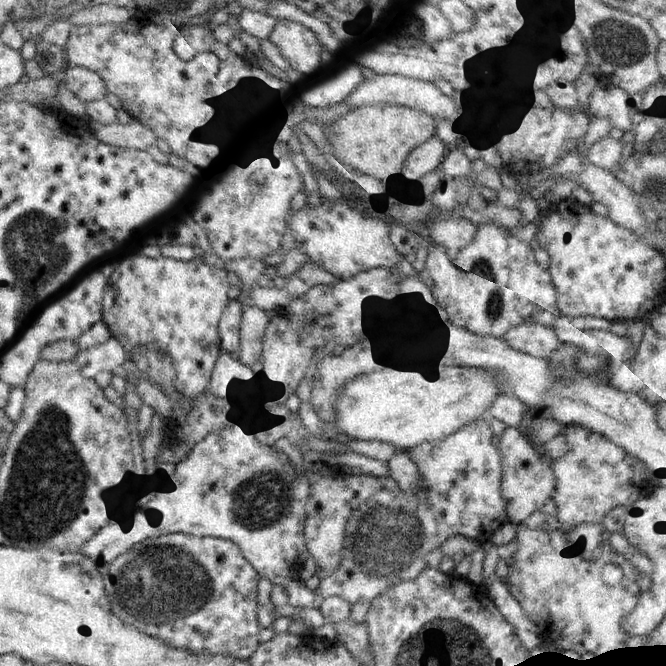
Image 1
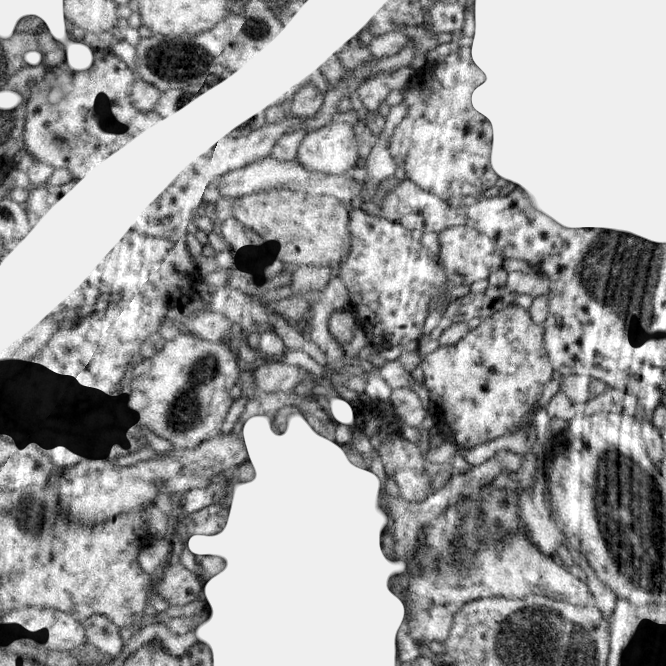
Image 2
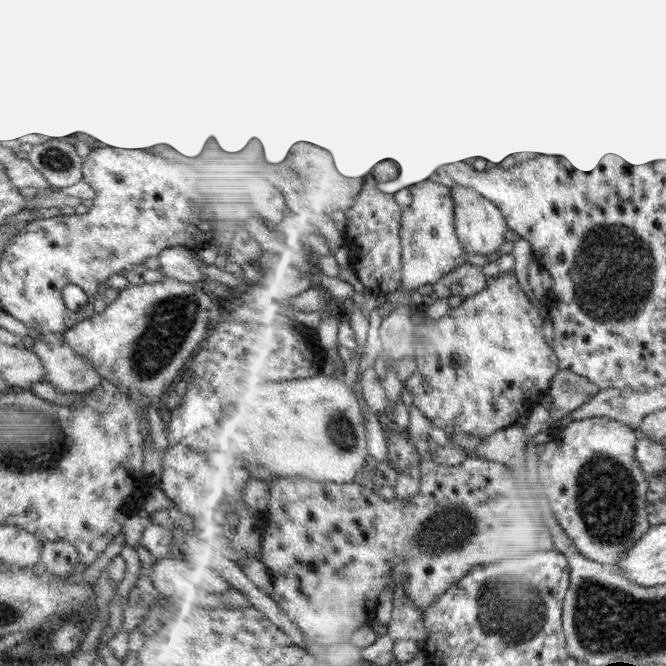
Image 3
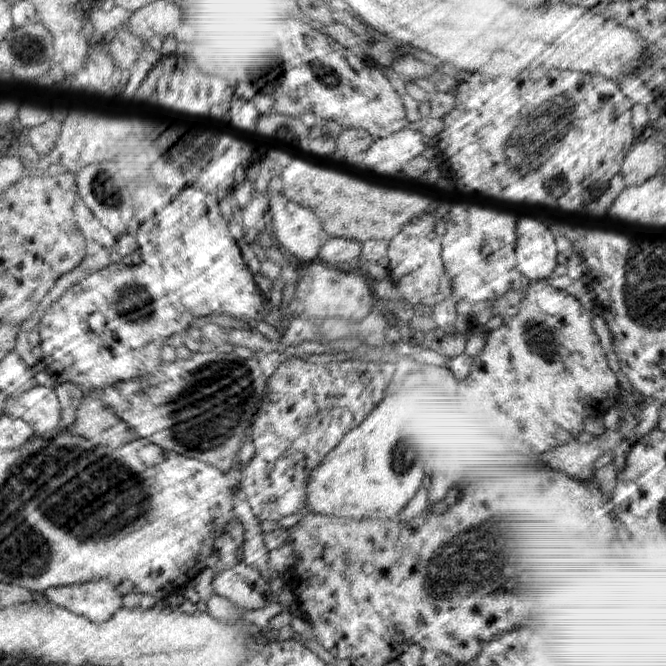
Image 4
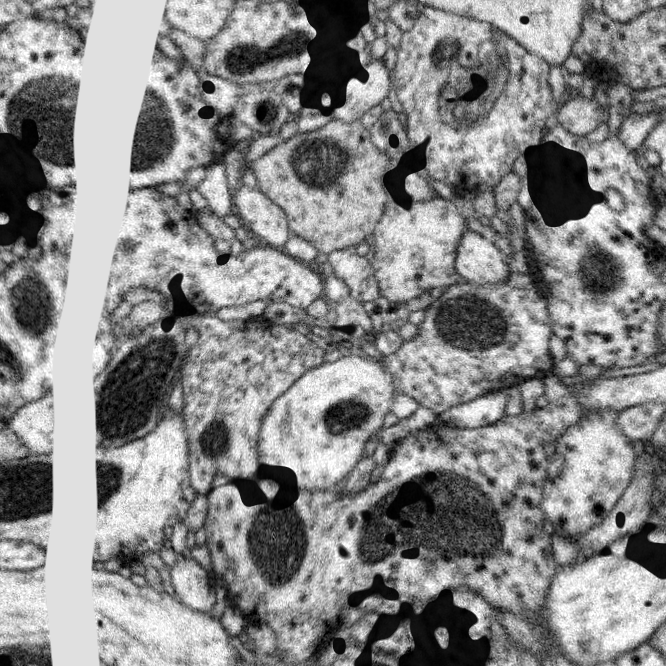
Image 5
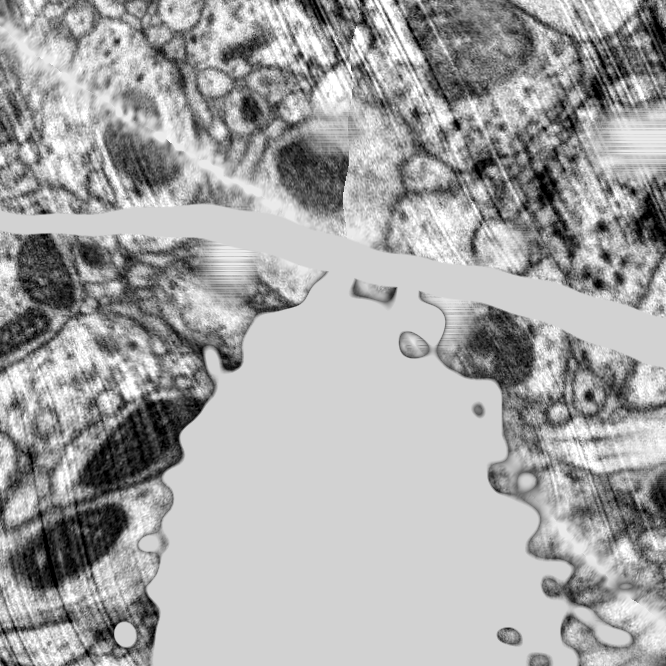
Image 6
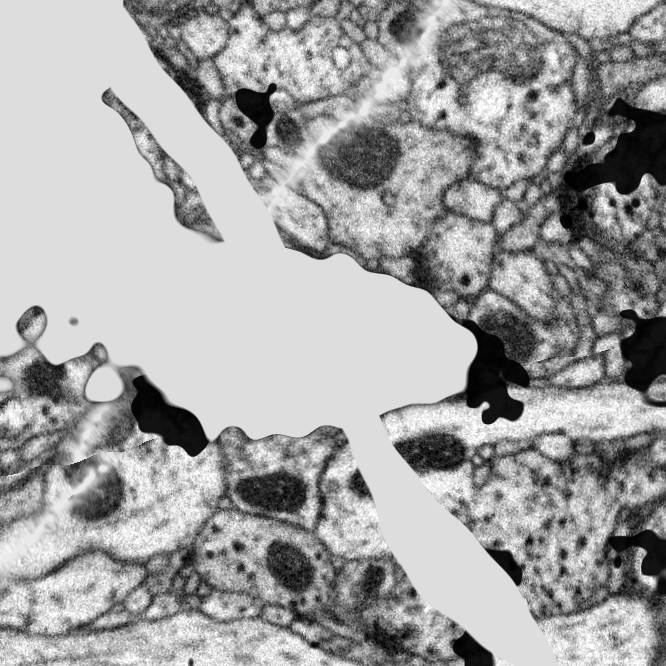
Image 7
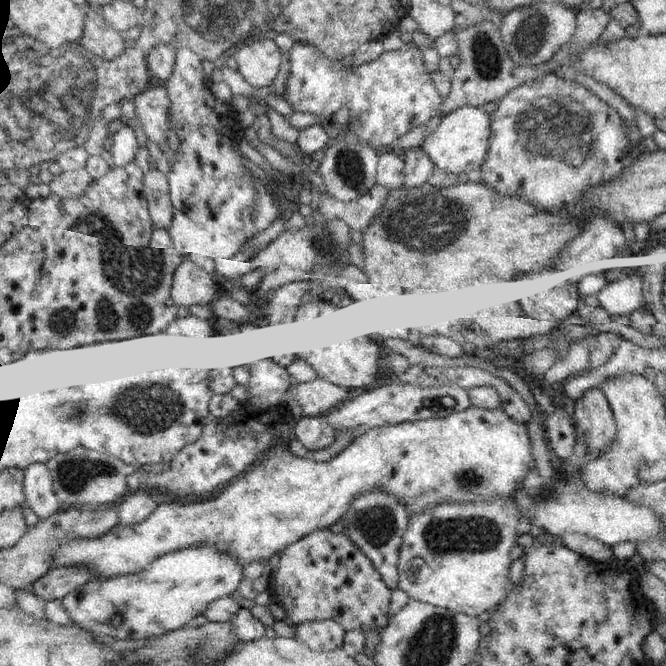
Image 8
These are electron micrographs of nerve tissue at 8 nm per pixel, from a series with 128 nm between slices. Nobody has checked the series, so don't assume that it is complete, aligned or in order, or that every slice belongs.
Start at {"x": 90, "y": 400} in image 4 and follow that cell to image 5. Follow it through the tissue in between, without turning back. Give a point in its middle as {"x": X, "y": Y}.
{"x": 5, "y": 446}

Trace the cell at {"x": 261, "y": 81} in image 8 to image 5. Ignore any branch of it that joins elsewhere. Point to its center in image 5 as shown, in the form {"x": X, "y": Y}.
{"x": 203, "y": 10}

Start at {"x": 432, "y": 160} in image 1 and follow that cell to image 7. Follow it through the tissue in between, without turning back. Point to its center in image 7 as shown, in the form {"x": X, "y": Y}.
{"x": 293, "y": 214}

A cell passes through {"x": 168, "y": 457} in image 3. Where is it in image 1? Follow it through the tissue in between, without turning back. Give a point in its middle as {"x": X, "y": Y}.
{"x": 385, "y": 540}

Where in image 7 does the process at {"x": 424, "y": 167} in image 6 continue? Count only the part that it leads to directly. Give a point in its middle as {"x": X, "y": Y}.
{"x": 475, "y": 200}

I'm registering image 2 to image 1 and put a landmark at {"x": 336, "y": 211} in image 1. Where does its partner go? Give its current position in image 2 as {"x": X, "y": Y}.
{"x": 319, "y": 308}

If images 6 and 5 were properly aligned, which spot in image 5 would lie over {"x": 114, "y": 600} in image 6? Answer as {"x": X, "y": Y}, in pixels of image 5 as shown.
{"x": 124, "y": 526}

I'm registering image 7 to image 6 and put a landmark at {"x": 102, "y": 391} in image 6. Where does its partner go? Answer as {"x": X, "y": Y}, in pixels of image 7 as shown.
{"x": 61, "y": 388}

